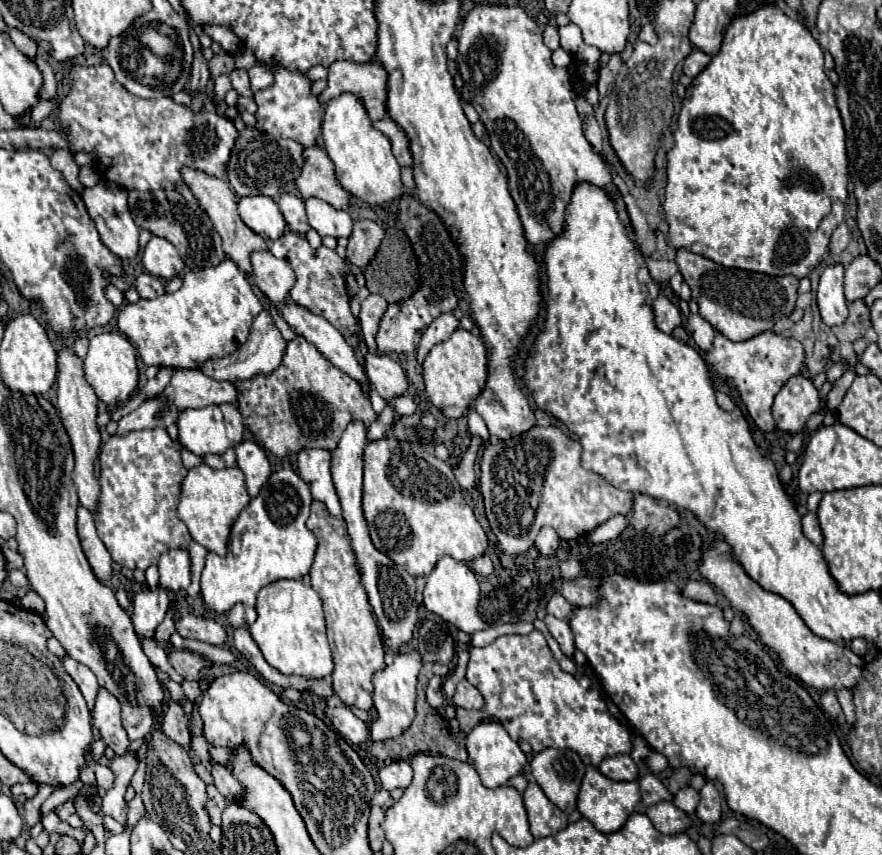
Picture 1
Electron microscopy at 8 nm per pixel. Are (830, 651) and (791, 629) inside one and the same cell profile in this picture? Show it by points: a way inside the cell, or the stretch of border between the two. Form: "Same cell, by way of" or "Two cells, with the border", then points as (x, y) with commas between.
Same cell, by way of (812, 647)

